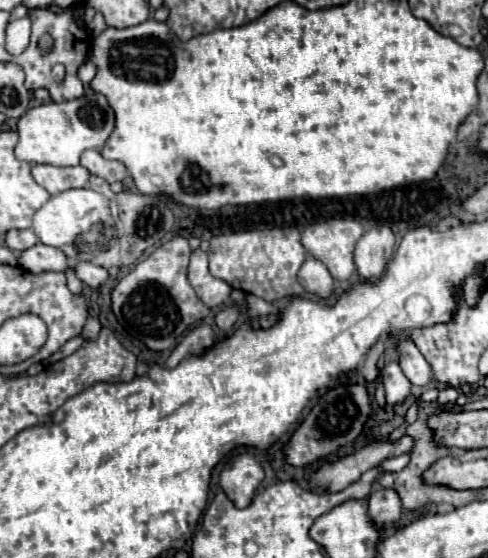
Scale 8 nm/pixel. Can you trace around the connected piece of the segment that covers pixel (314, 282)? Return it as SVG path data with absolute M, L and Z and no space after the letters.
M307 256L307 260L303 262L299 270L299 284L305 288L305 292L325 300L333 294L333 278L329 270L323 266L323 262L315 260L313 256Z

